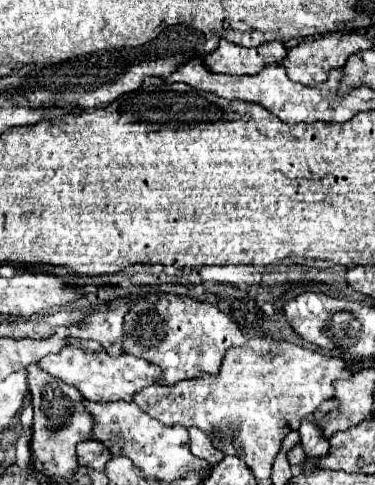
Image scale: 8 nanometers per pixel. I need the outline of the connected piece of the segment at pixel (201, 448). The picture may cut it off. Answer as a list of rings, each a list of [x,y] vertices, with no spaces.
[[[189,429],[189,437],[191,437],[191,453],[199,459],[205,459],[209,461],[211,465],[217,465],[221,463],[221,457],[225,457],[221,451],[213,449],[211,443],[209,443],[209,437],[199,431],[199,429]]]

